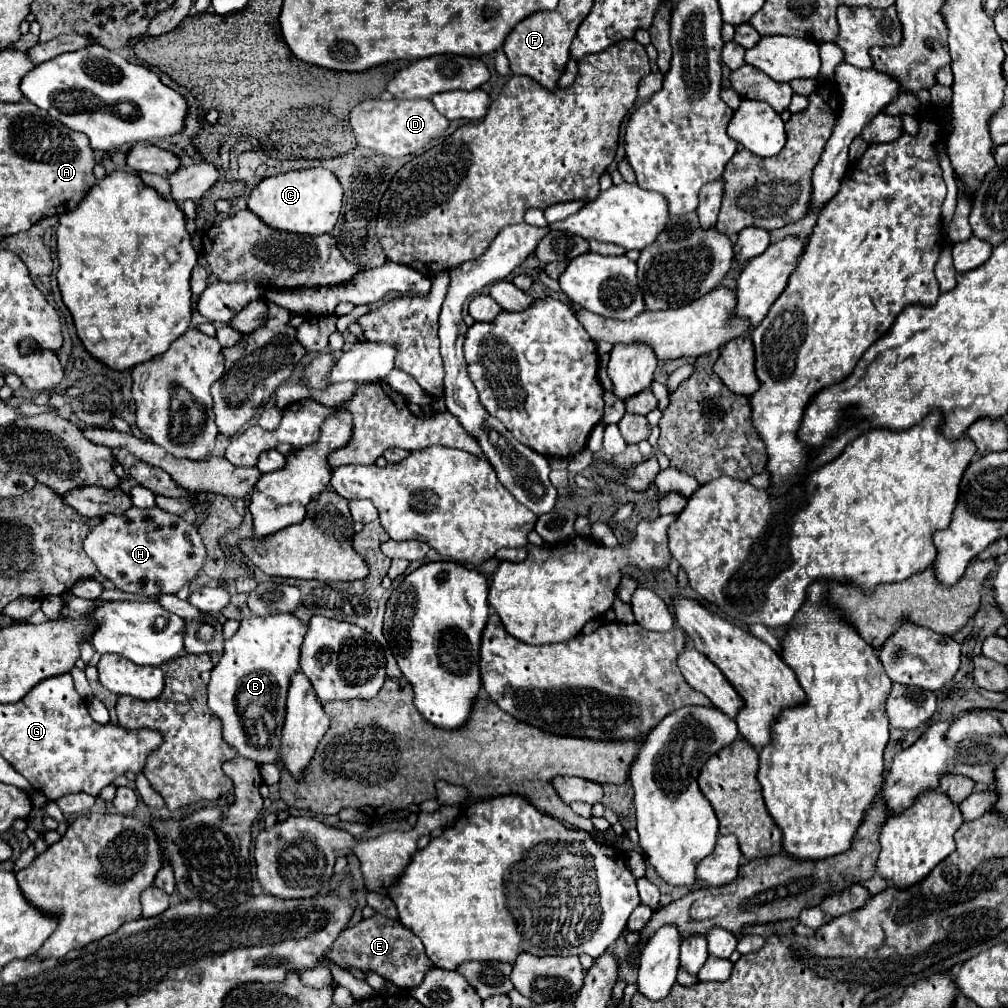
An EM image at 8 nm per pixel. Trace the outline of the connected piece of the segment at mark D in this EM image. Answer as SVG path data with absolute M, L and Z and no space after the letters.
M364 100L352 108L350 124L360 146L392 158L404 158L444 134L450 122L434 108L430 100Z

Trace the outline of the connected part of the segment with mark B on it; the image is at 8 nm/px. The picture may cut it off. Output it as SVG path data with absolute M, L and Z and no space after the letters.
M268 614L268 616L250 616L240 622L238 632L226 640L222 658L212 670L208 682L208 706L222 720L222 736L232 744L240 756L254 760L256 764L276 762L280 748L280 730L286 716L286 694L290 688L292 676L298 672L298 656L304 642L308 626L294 614Z

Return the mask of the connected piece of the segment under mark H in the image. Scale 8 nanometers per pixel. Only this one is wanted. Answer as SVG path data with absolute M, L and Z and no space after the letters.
M158 506L154 508L128 508L124 514L108 514L102 516L100 524L90 530L84 540L84 552L96 564L96 568L114 582L118 590L144 594L144 596L158 596L158 594L176 594L182 586L186 586L206 564L206 546L198 528L176 514L164 512Z

